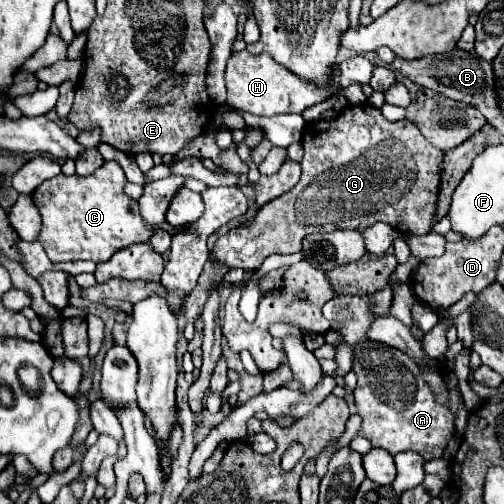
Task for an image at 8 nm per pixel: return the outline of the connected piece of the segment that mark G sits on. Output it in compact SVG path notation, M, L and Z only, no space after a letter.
M347 105L333 121L313 121L305 125L303 135L305 157L301 161L301 181L279 199L263 205L257 215L247 223L221 235L215 243L213 257L219 265L241 267L245 271L257 271L269 255L297 253L301 241L311 233L329 233L335 229L365 229L377 221L383 221L399 231L427 235L433 225L437 195L441 185L441 161L443 151L435 149L421 131L407 119L395 123L387 121L377 107Z

